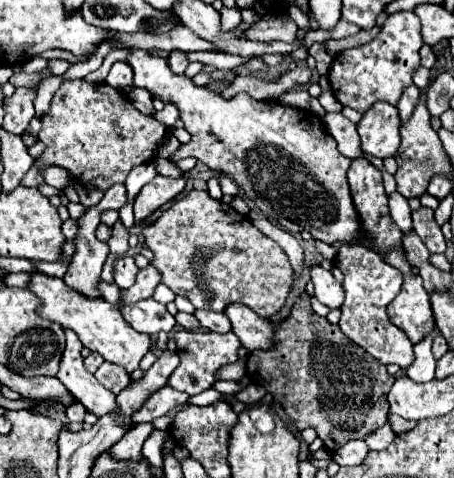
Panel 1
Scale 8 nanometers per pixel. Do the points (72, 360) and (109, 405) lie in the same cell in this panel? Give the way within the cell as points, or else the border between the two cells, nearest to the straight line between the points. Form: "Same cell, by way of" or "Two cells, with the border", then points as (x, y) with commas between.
Same cell, by way of (84, 383)

